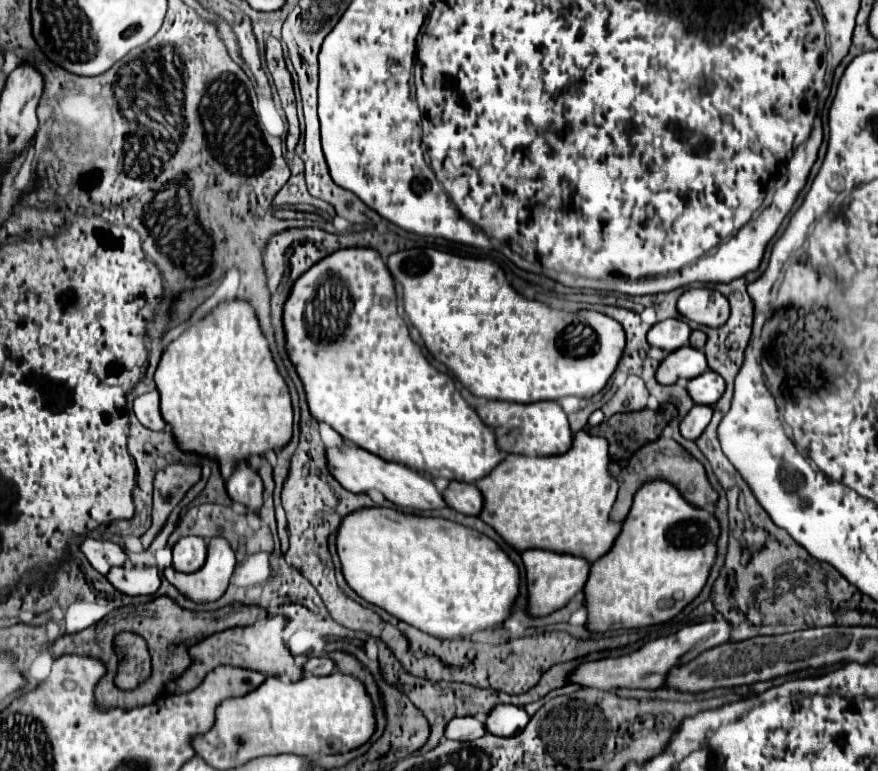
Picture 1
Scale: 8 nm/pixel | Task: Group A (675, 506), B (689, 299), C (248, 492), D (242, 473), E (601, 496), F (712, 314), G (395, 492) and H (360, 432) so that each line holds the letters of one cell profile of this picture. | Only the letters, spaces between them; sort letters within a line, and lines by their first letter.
A
B F
C D
E
G
H

